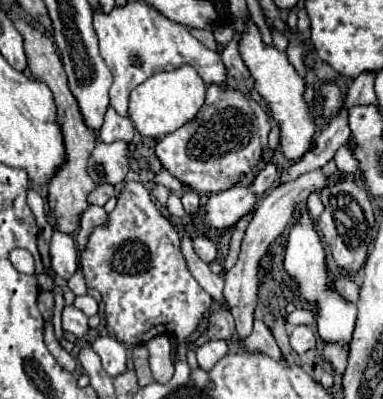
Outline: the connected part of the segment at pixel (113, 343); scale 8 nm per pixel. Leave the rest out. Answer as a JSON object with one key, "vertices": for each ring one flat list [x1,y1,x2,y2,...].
{"vertices":[[102,335,92,343,92,349,102,359,102,367,110,377,116,377,126,371,126,349,114,337]]}

